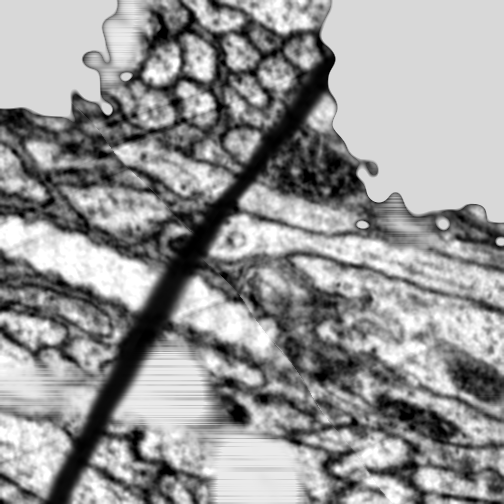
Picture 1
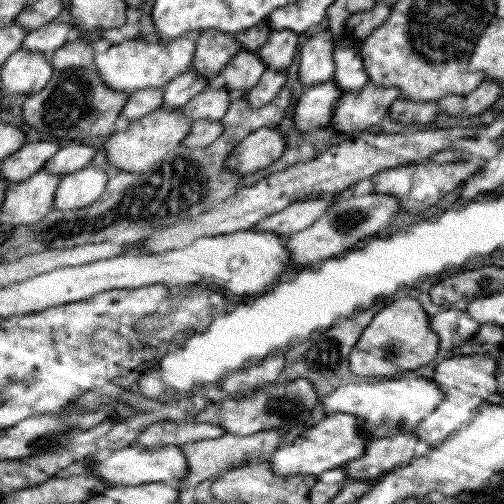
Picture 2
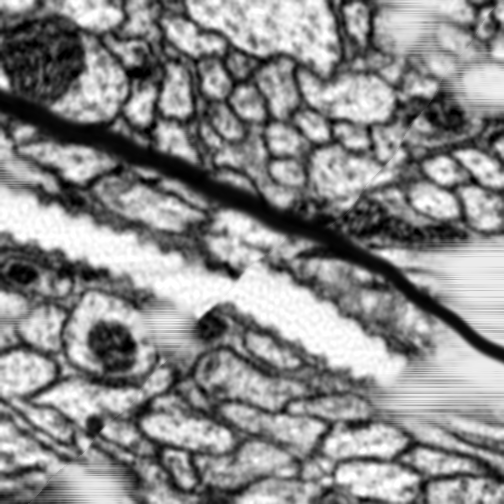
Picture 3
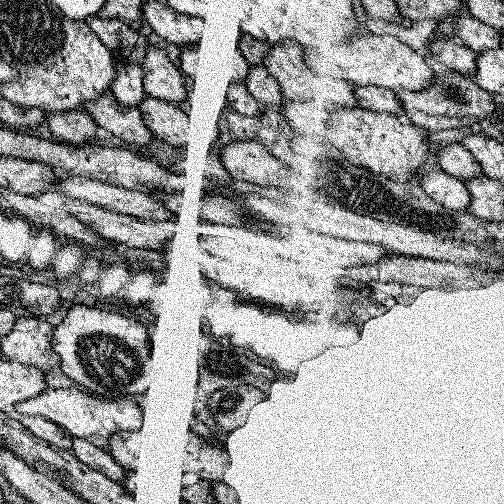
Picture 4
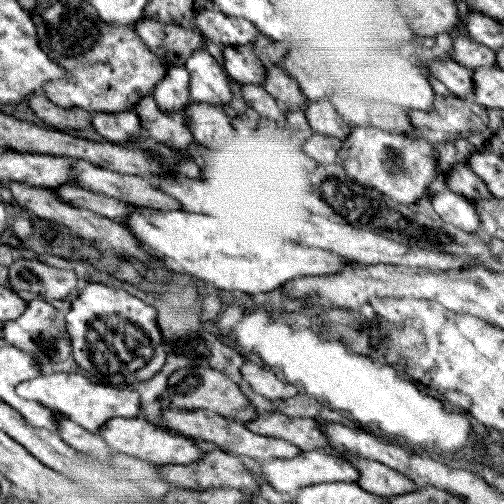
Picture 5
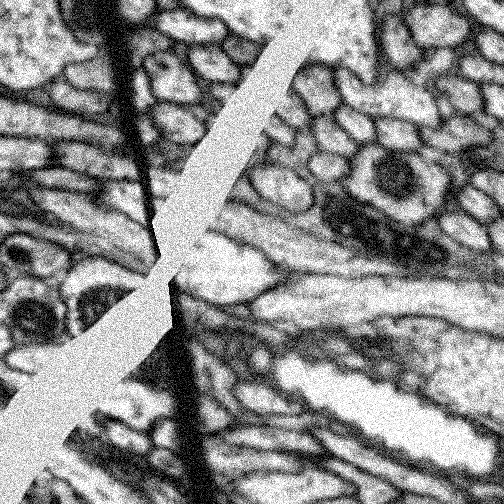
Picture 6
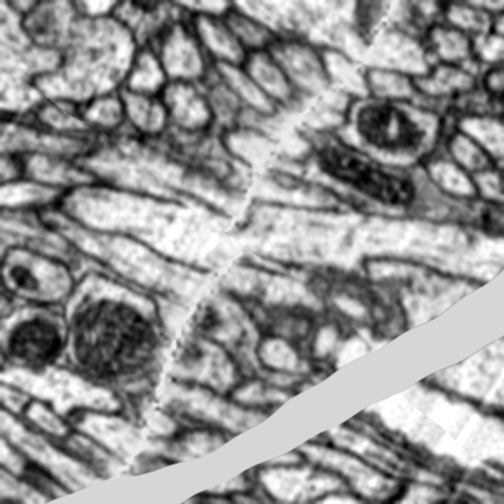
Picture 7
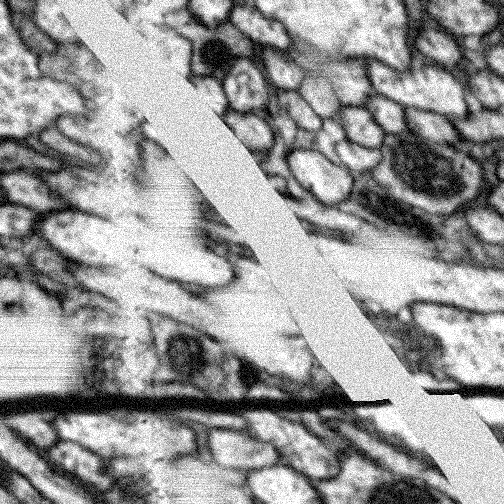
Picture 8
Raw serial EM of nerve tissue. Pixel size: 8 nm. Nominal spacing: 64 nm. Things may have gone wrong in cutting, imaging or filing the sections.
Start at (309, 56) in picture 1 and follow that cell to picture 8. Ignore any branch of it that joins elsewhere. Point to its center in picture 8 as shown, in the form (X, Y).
(350, 81)

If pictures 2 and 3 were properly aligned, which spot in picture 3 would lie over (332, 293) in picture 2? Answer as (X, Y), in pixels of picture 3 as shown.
(174, 281)

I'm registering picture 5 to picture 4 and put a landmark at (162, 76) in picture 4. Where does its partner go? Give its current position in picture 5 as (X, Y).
(201, 73)

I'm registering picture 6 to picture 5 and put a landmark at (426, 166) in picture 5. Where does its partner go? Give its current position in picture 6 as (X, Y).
(423, 178)

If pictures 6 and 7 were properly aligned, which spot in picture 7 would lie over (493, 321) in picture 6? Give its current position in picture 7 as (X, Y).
(467, 263)

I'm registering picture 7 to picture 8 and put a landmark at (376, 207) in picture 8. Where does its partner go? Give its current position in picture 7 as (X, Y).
(342, 169)

